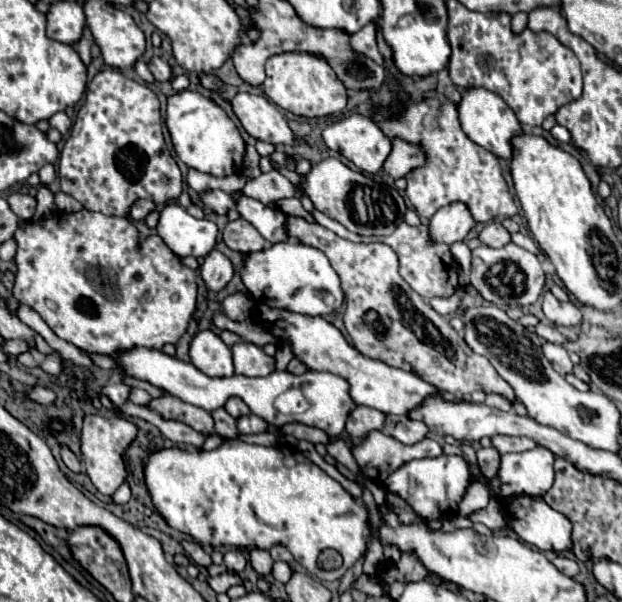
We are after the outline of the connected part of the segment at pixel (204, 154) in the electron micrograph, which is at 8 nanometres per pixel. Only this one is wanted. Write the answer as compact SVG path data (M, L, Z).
M190 89L168 97L166 125L178 157L188 167L198 169L202 173L210 173L214 177L226 177L238 171L242 163L240 159L244 155L244 139L240 137L236 125L226 115L226 111L210 97Z

